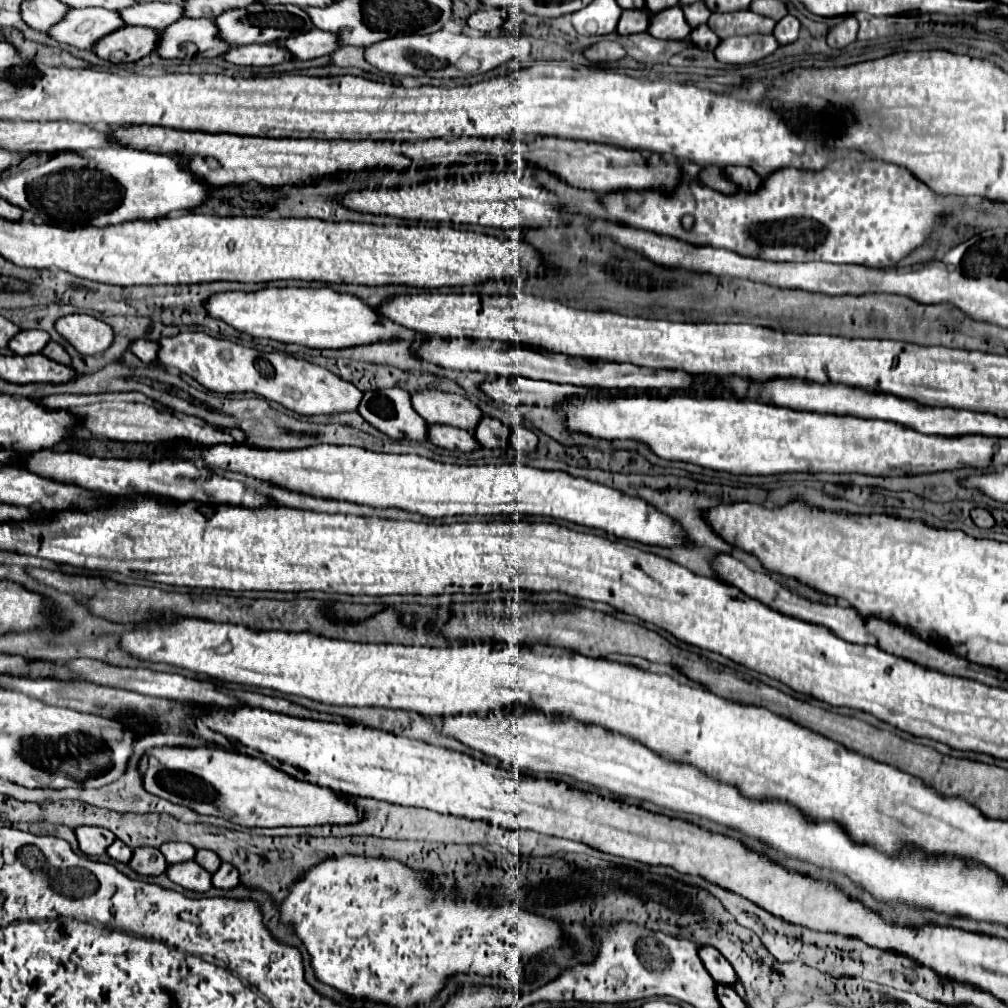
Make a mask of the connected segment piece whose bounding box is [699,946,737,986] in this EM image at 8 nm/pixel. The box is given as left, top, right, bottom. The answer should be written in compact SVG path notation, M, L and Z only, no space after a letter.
M701 946L699 948L699 958L701 958L701 962L705 964L707 972L713 976L715 982L729 984L729 986L733 982L737 982L737 974L731 968L731 964L725 962L725 956L717 954L717 950L713 950L711 946Z

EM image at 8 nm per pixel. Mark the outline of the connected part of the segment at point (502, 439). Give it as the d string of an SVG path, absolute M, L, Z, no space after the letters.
M483 416L479 426L473 430L477 442L485 448L505 448L509 446L509 436L511 436L511 428L501 424L495 418Z

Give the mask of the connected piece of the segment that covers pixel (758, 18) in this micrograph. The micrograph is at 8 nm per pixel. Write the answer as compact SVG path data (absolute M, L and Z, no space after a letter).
M737 10L737 12L715 12L711 14L707 26L721 38L737 36L737 34L771 34L775 28L773 18L765 18L751 10Z

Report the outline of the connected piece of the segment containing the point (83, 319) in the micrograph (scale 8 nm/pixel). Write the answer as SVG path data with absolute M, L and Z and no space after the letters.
M87 314L63 316L55 328L81 354L103 354L113 344L113 328Z

